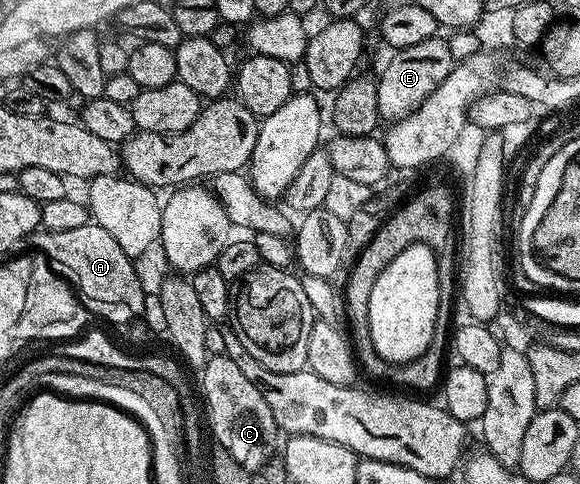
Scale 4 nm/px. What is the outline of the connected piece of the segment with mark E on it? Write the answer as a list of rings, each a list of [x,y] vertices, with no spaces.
[[[438,35],[431,39],[423,39],[423,43],[414,43],[412,47],[396,50],[393,58],[385,65],[381,78],[376,78],[378,91],[378,111],[382,118],[400,119],[413,113],[425,102],[427,95],[441,86],[453,72],[455,62],[451,55],[451,47],[444,36]]]

